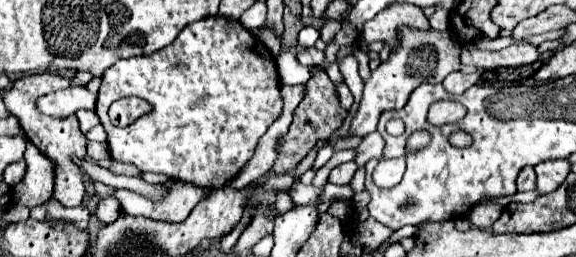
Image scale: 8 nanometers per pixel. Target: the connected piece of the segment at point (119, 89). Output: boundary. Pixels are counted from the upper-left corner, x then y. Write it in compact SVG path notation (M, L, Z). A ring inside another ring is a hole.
M222 16L192 22L180 32L176 42L150 56L118 60L102 74L102 86L96 102L96 114L108 132L108 148L114 160L130 162L142 172L160 172L172 180L200 188L224 188L252 158L256 142L280 112L282 98L276 60L238 20L226 20ZM124 96L138 96L146 100L152 110L134 124L118 128L110 122L108 108L114 100Z

